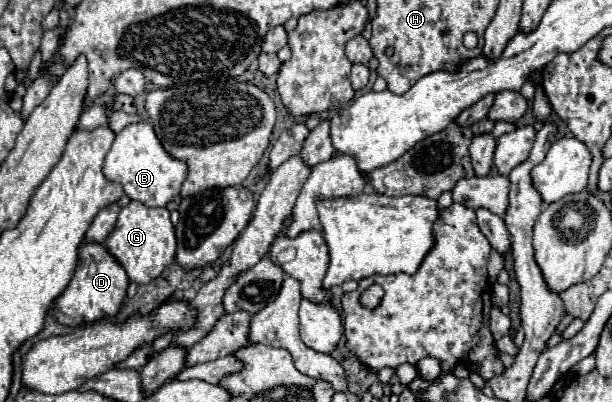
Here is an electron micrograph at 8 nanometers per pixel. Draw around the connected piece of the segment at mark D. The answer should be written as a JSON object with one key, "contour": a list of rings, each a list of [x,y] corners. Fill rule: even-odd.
{"contour":[[[84,243],[78,253],[78,267],[64,289],[64,293],[54,301],[54,313],[56,319],[64,325],[76,327],[84,323],[92,323],[104,317],[114,317],[126,297],[128,289],[128,275],[124,267],[108,253],[108,249],[102,243]]]}

